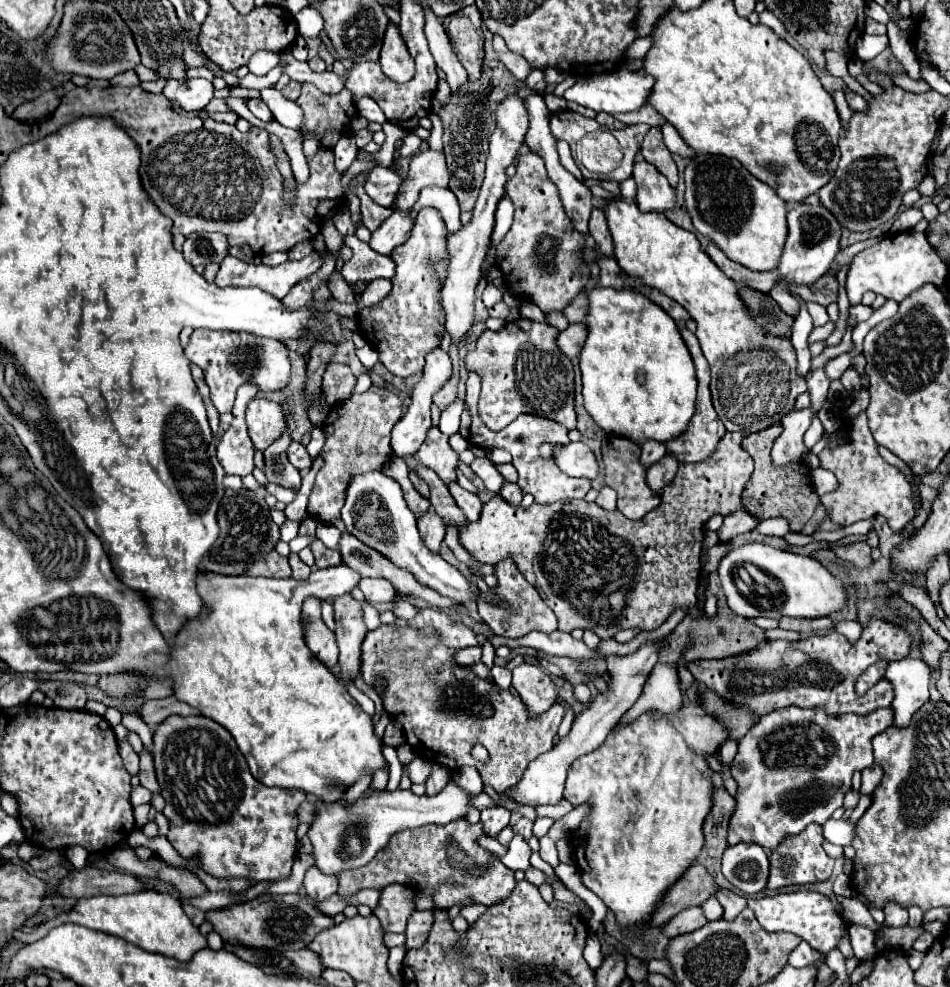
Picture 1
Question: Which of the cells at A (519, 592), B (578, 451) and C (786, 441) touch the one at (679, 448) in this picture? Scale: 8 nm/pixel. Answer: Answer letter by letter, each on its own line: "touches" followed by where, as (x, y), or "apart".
A: apart
B: apart
C: apart

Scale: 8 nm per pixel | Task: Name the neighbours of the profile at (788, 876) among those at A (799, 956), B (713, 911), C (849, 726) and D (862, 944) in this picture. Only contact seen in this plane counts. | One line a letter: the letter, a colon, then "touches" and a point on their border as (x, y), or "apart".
A: apart
B: apart
C: touches (795, 834)
D: apart

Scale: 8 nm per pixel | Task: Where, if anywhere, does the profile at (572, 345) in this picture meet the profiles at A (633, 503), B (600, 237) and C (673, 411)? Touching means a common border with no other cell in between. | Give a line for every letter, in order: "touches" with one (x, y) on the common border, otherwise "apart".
A: apart
B: apart
C: touches (585, 338)

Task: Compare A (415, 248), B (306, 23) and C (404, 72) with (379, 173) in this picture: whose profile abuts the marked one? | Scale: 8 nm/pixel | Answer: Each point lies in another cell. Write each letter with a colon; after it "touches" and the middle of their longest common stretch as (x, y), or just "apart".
A: apart
B: apart
C: apart

